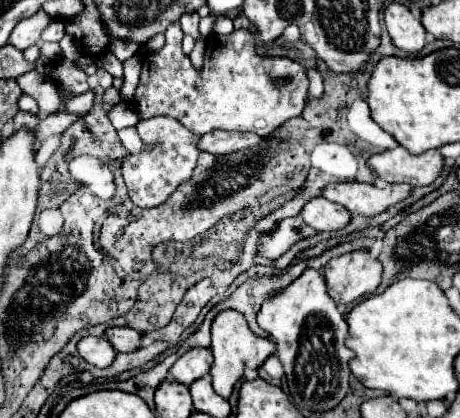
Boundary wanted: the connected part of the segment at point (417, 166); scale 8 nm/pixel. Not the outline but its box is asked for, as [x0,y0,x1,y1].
[368,146,444,186]

